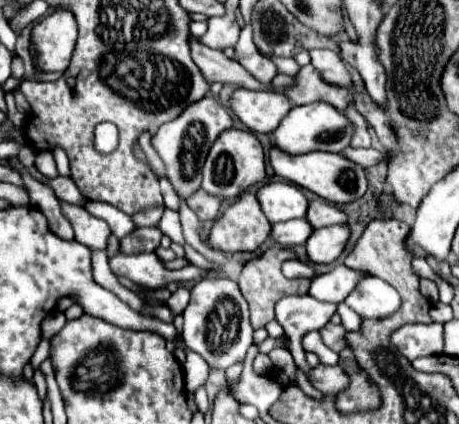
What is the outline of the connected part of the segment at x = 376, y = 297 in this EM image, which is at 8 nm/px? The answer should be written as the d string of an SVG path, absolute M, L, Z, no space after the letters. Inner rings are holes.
M366 276L366 280L356 286L356 290L352 290L344 302L364 320L388 318L402 304L400 294L376 276Z

